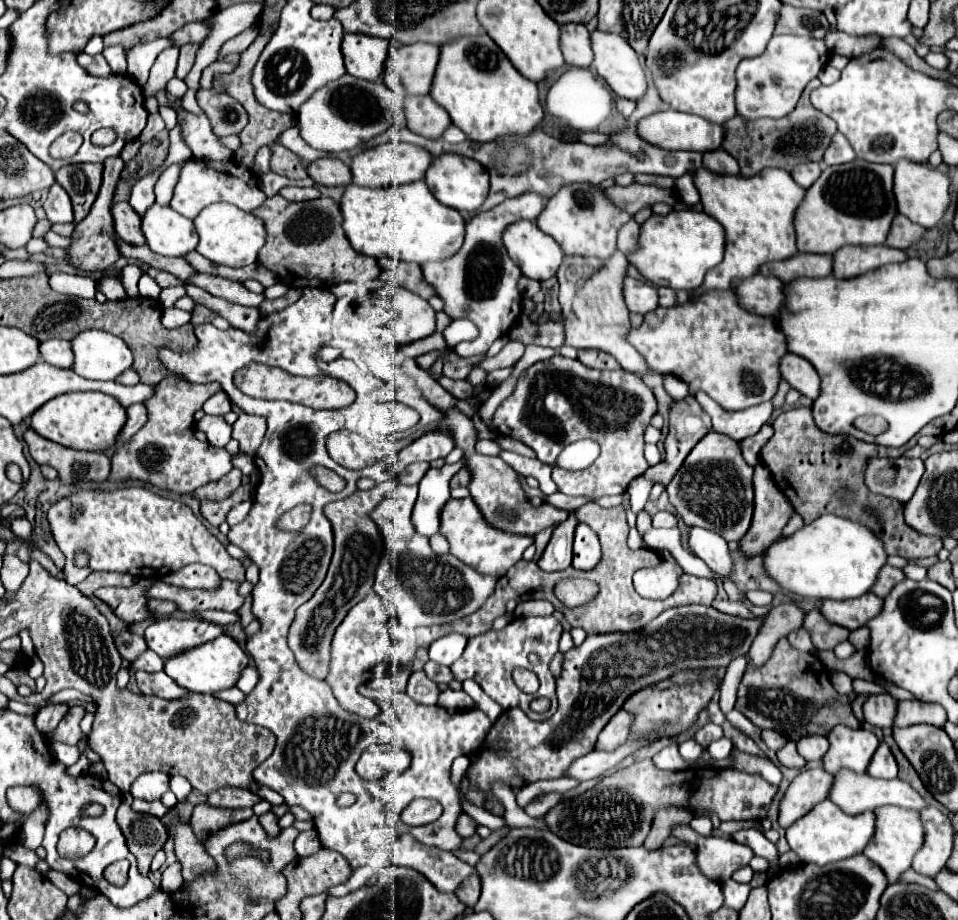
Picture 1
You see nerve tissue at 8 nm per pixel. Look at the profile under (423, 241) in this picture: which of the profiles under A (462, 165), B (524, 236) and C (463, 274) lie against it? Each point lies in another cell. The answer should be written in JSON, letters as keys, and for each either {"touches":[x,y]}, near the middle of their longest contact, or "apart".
{"A":{"touches":[441,202]},"B":"apart","C":{"touches":[456,251]}}

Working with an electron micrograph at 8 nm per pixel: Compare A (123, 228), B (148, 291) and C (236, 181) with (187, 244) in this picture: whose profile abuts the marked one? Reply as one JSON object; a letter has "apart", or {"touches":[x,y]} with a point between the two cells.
{"A":{"touches":[141,230]},"B":"apart","C":{"touches":[180,213]}}

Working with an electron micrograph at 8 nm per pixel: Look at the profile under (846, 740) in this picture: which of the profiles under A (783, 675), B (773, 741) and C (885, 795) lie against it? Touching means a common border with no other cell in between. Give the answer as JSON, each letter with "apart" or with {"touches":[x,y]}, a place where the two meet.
{"A":{"touches":[843,724]},"B":"apart","C":{"touches":[850,771]}}

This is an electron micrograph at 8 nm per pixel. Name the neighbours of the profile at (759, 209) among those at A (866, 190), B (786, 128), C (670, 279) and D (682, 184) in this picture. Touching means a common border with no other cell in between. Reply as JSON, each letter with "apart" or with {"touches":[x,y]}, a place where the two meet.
{"A":{"touches":[793,221]},"B":{"touches":[765,168]},"C":{"touches":[724,245]},"D":{"touches":[695,186]}}

